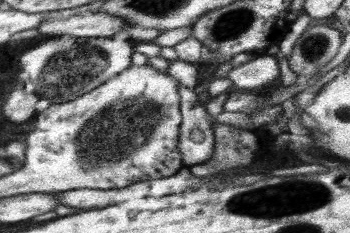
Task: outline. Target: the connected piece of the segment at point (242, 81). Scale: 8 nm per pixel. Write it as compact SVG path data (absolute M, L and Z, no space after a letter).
M257 54L256 58L227 70L229 78L237 88L260 89L279 85L280 69L275 55Z

